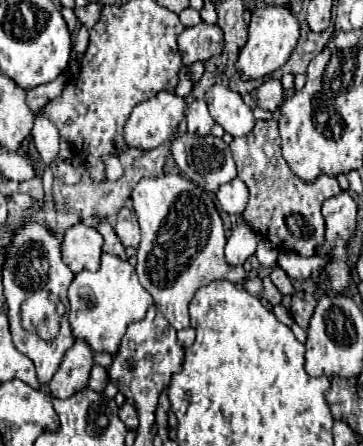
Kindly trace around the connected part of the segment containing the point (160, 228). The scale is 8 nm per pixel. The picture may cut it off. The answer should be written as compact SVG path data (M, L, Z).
M168 173L162 177L154 179L142 179L134 191L132 191L132 201L134 201L134 211L138 215L138 223L142 229L142 241L136 253L136 271L140 277L142 287L154 297L154 303L160 307L164 317L170 321L174 329L184 329L190 327L190 315L188 315L188 303L192 295L196 293L198 287L210 285L212 281L221 279L237 283L246 278L253 279L258 276L256 270L246 272L243 266L228 265L224 259L224 225L222 219L214 207L212 197L194 185L190 179L178 175L178 173Z

